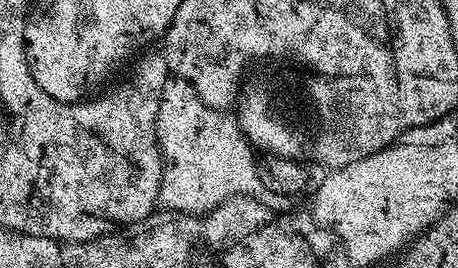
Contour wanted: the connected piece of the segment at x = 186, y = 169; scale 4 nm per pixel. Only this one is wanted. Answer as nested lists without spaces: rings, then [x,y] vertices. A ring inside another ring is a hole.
[[[172,76],[166,88],[162,88],[156,143],[164,158],[158,201],[163,209],[180,210],[184,214],[207,214],[227,198],[235,198],[238,194],[267,202],[276,208],[287,207],[284,205],[290,202],[289,195],[270,192],[270,188],[262,184],[254,147],[241,132],[235,117],[207,106],[186,80]]]

